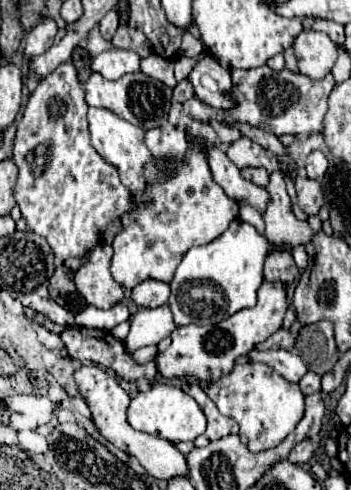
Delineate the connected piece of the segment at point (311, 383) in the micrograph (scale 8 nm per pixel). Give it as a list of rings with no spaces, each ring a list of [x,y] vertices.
[[[308,371],[300,381],[298,381],[300,389],[304,391],[304,395],[312,395],[314,391],[320,391],[320,375]]]

